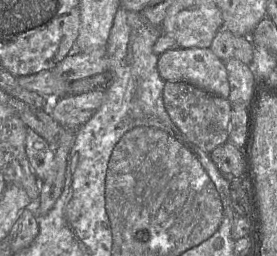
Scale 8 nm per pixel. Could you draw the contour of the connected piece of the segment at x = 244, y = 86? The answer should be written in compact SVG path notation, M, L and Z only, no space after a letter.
M229 59L224 62L230 86L230 94L227 99L231 105L244 105L247 115L258 93L256 76L250 65L237 59Z

